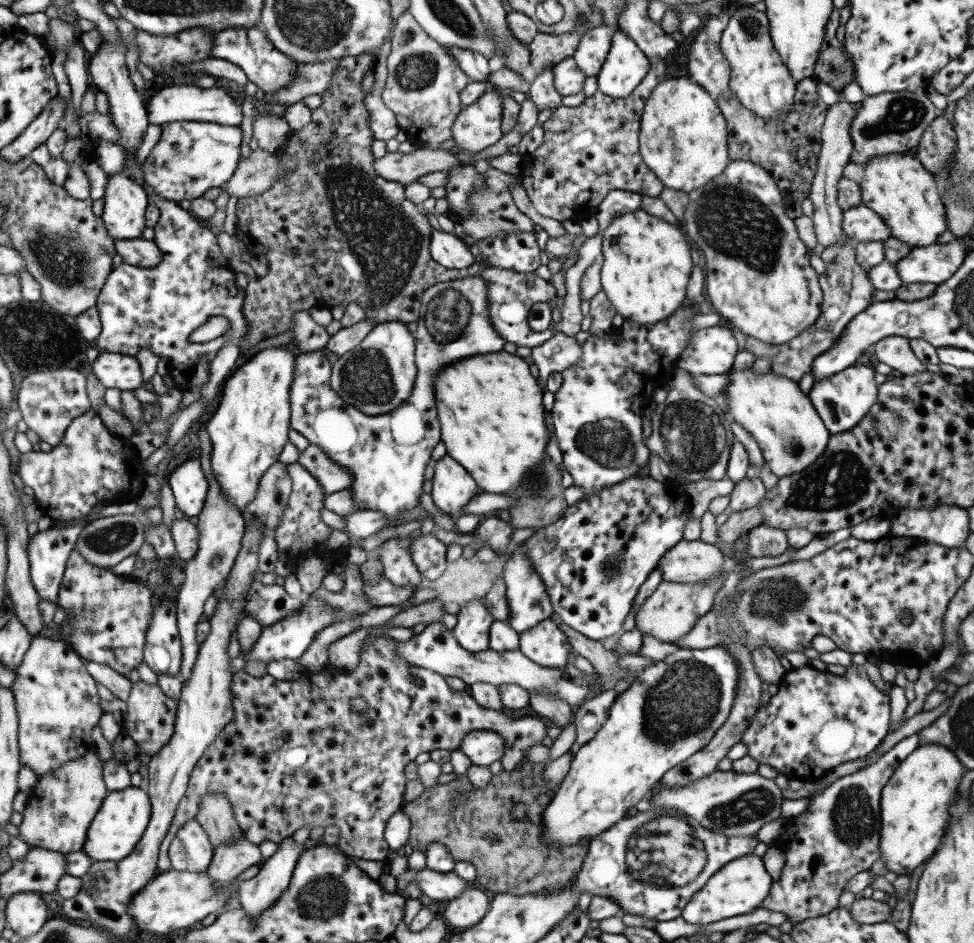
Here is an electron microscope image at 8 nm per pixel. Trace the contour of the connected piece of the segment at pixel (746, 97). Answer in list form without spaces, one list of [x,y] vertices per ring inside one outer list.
[[[747,5],[736,9],[728,19],[720,37],[719,49],[730,69],[729,89],[737,95],[739,104],[758,118],[776,120],[776,115],[791,110],[796,82],[773,49],[769,36],[766,15]]]

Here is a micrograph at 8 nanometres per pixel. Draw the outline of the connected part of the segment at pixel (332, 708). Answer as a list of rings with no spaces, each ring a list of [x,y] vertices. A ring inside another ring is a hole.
[[[377,636],[369,644],[362,645],[358,664],[353,670],[335,668],[328,663],[321,671],[309,671],[307,684],[292,684],[287,694],[283,694],[285,702],[277,702],[277,686],[273,677],[255,678],[244,670],[233,673],[230,688],[233,718],[205,748],[190,772],[187,790],[159,846],[158,872],[170,868],[169,843],[185,821],[195,818],[199,801],[205,793],[221,793],[227,797],[240,834],[257,846],[264,839],[279,843],[303,826],[333,825],[339,829],[336,845],[343,854],[361,860],[384,862],[391,850],[383,838],[383,830],[389,816],[402,807],[405,764],[419,752],[436,749],[451,752],[458,749],[465,733],[489,730],[497,732],[504,741],[502,770],[512,771],[526,760],[525,752],[545,738],[548,723],[543,719],[538,716],[511,719],[505,717],[501,710],[482,707],[464,691],[451,690],[441,674],[411,666],[397,658],[395,647],[397,641],[393,638]],[[411,678],[417,678],[419,684],[414,684]],[[357,696],[361,696],[367,704],[367,711],[363,714],[351,711],[349,700]]]

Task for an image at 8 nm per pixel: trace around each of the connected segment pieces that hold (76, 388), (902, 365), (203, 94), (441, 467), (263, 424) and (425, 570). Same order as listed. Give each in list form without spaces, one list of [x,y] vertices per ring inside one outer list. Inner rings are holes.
[[[58,368],[49,372],[35,372],[16,384],[13,404],[19,409],[27,428],[35,432],[40,441],[52,447],[61,440],[69,422],[89,410],[85,384],[85,376],[77,369]]]
[[[886,336],[872,344],[874,357],[878,362],[900,372],[901,376],[912,375],[925,370],[924,364],[917,360],[904,336]]]
[[[178,82],[168,87],[163,87],[153,94],[144,104],[144,107],[145,111],[147,111],[148,123],[151,125],[161,126],[167,122],[187,120],[238,127],[241,120],[243,120],[241,107],[235,102],[235,95],[224,91],[218,85],[202,89],[186,82]]]
[[[447,454],[441,460],[434,462],[431,483],[429,496],[433,505],[454,520],[457,515],[462,514],[462,509],[469,500],[480,492],[471,476]]]
[[[292,344],[279,345],[255,351],[247,359],[238,362],[234,370],[221,383],[220,391],[211,406],[212,416],[206,421],[205,430],[211,439],[209,454],[214,478],[220,484],[222,494],[241,513],[257,492],[259,478],[277,461],[277,455],[288,442],[290,429],[289,386],[293,380],[293,366],[300,352]]]
[[[430,533],[413,538],[406,549],[411,556],[411,562],[415,564],[415,568],[423,578],[437,580],[443,574],[446,562],[446,546],[437,541]]]

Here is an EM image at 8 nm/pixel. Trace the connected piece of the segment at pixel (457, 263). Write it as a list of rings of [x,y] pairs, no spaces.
[[[434,229],[431,231],[428,251],[433,263],[447,270],[466,270],[476,260],[469,252],[469,247],[453,233]]]

